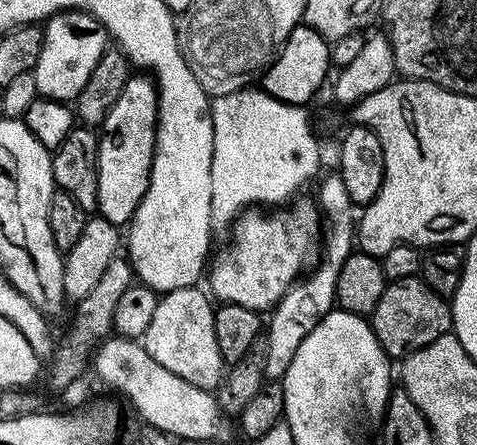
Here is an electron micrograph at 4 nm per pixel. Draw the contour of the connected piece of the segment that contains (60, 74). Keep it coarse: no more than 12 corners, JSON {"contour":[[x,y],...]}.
{"contour":[[92,24],[44,30],[31,70],[42,98],[69,103],[103,52]]}

